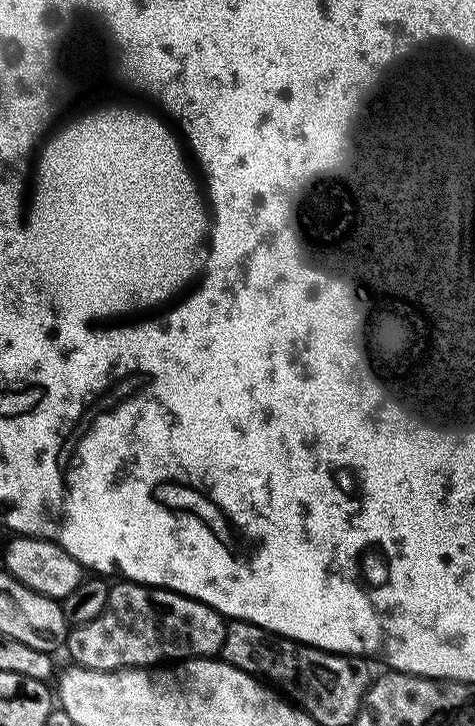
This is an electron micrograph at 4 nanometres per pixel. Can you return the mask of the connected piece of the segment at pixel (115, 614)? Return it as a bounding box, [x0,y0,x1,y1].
[66,579,225,672]

